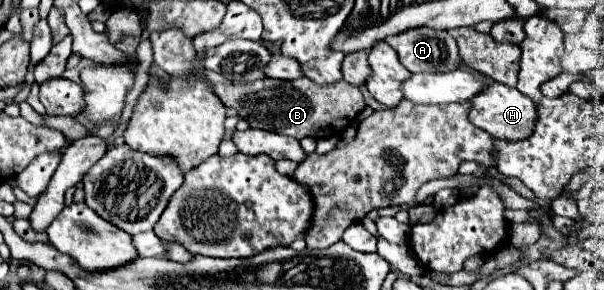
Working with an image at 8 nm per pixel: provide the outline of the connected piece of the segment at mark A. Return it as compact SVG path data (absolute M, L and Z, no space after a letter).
M414 28L410 32L402 32L396 36L386 38L386 42L396 50L400 56L400 62L414 74L414 72L452 72L458 70L458 64L462 62L458 54L456 40L446 30L432 30L432 28Z

